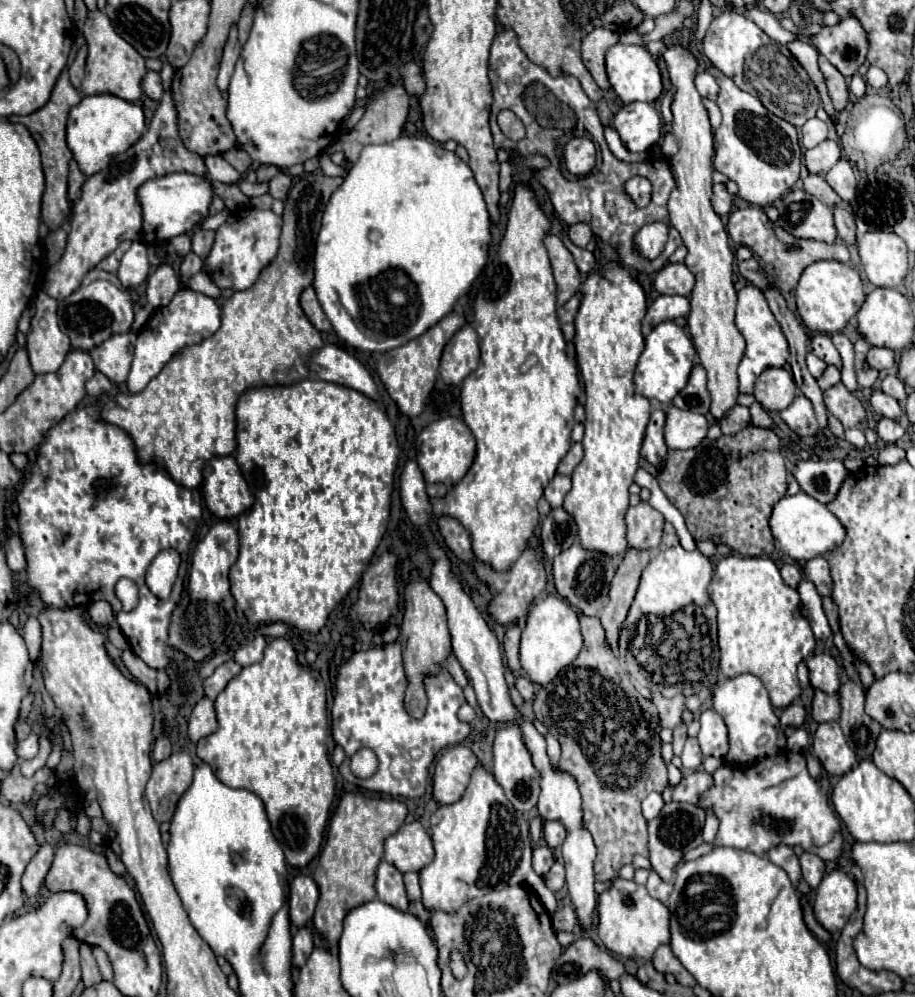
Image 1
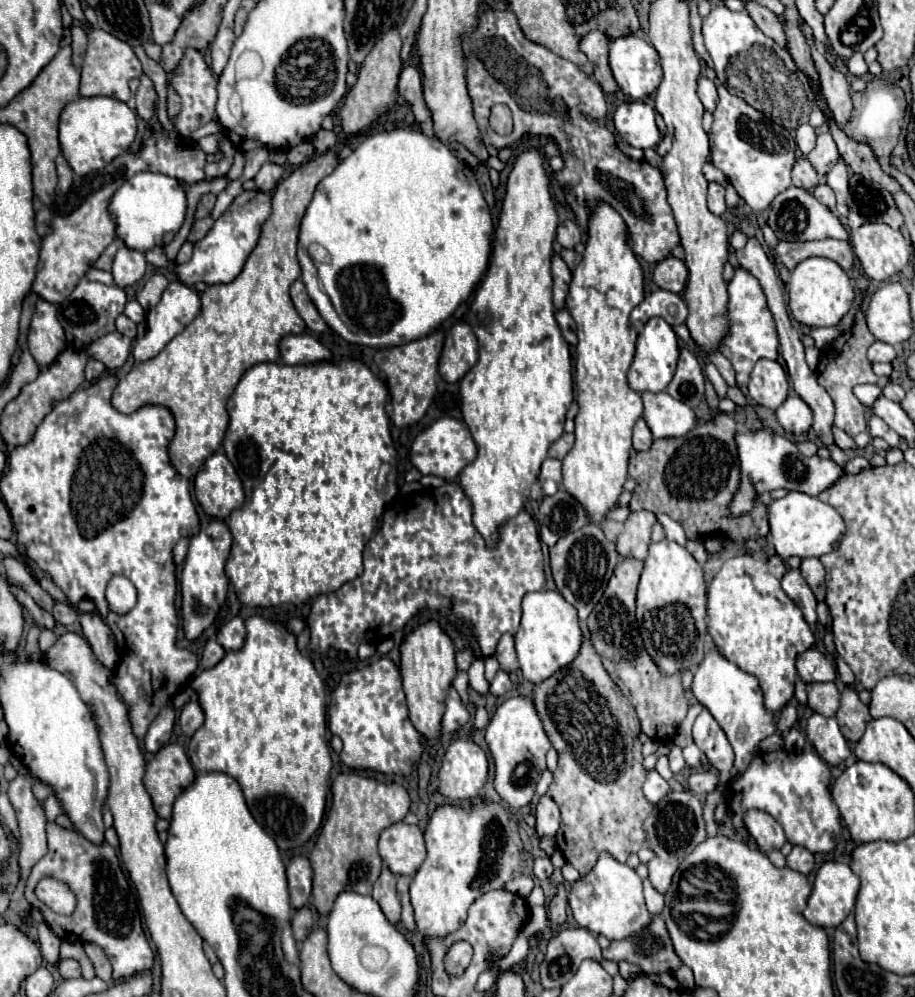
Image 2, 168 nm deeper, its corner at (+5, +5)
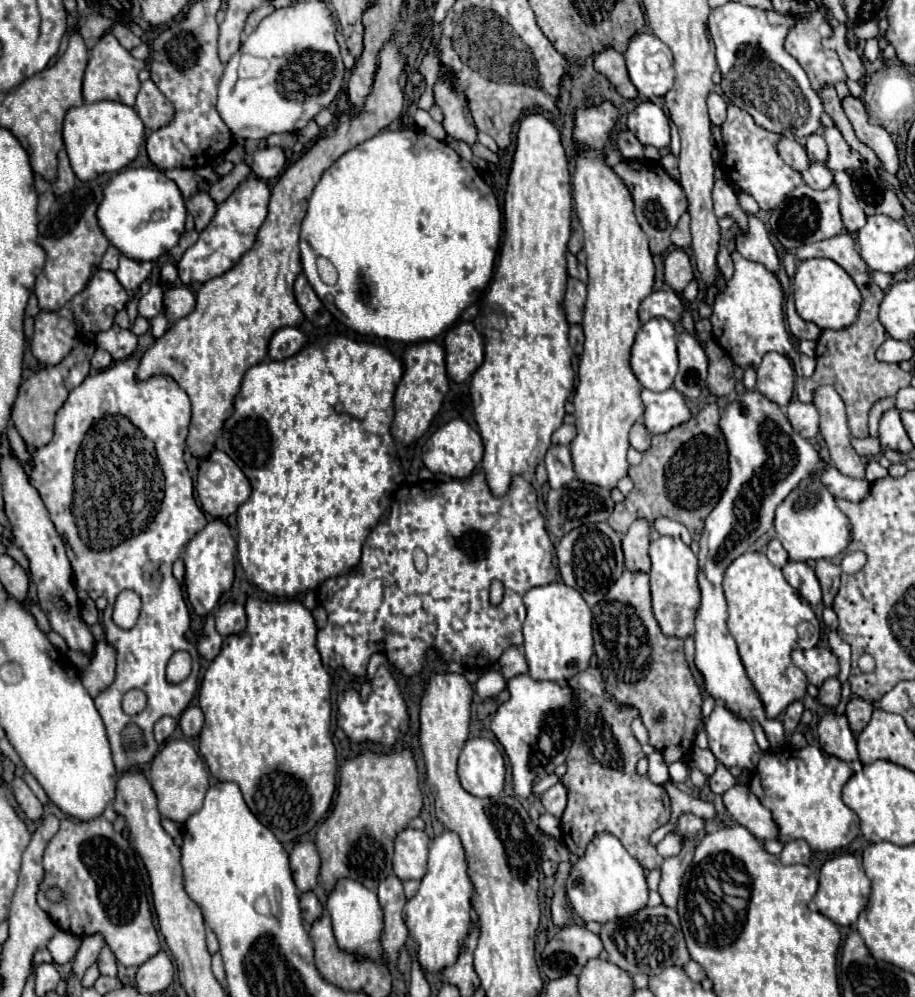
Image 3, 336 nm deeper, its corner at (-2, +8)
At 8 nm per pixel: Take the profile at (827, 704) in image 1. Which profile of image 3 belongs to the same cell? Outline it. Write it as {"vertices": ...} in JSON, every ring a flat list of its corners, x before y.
{"vertices":[[827,678,819,688,819,702,823,706,835,708,841,700,841,682,837,678]]}

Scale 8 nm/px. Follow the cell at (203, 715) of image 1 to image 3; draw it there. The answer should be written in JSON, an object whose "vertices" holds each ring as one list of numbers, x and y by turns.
{"vertices":[[189,706,179,718,179,726,181,726,181,730,183,730,183,734,187,738,197,736,201,732,201,728,203,728,203,712,201,712,201,708,199,706]]}

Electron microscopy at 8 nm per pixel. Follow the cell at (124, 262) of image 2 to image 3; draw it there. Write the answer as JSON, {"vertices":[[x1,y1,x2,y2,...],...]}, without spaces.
{"vertices":[[125,254,119,256,119,268,117,268,117,280,123,284,123,288,127,292,133,292,137,290,145,278,151,274,151,268,153,264,151,262,141,262,141,260,133,260]]}

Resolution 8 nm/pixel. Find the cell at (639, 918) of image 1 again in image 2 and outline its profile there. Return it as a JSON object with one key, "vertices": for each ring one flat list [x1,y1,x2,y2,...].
{"vertices":[[602,851,598,857,598,863,592,867,592,871,582,875,572,885,568,903,570,903,576,923,580,927,584,927,596,935,602,933,610,941,626,939,650,925,650,913,644,905,644,895,642,895,642,879,626,863,612,859,612,855,608,855,608,851]]}

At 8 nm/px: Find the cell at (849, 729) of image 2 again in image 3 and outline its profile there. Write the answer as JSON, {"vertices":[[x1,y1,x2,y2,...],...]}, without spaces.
{"vertices":[[853,696,847,704,847,720,849,720,849,728,853,730,853,734,859,734,871,720,871,712,873,712,873,706,871,702,859,698,859,696]]}

